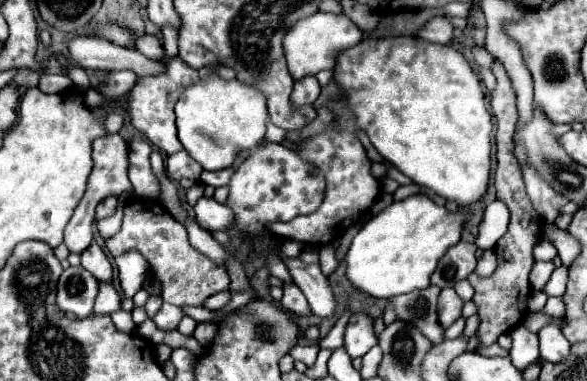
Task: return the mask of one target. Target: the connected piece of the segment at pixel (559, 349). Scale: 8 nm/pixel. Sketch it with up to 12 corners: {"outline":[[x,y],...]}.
{"outline":[[545,324],[539,352],[547,362],[569,356],[569,340],[561,326]]}

